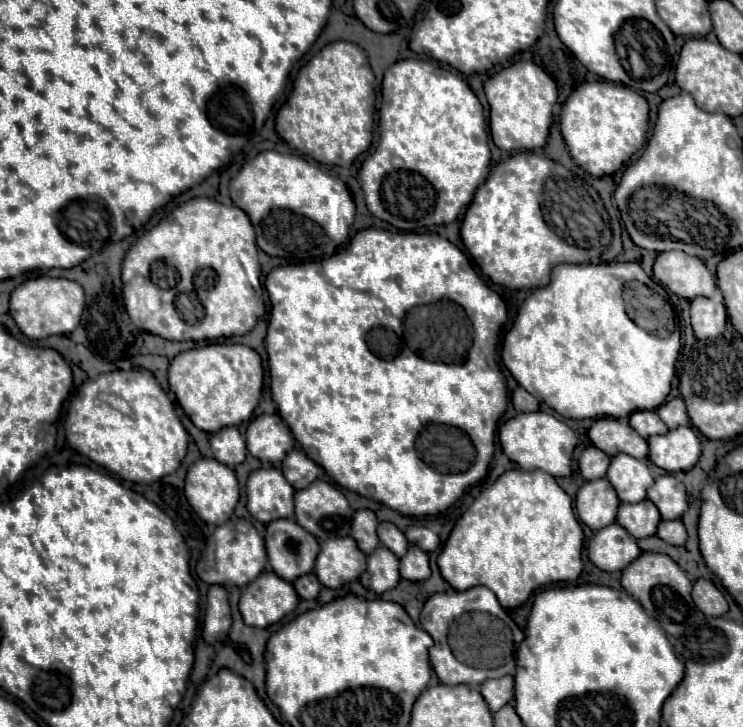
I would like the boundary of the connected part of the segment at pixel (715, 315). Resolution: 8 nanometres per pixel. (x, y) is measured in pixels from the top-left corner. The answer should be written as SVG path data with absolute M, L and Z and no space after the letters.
M711 298L691 300L691 326L699 340L721 336L725 324L727 324L727 312L721 302L715 302Z

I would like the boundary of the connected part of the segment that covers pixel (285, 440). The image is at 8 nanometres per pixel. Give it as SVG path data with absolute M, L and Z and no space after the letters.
M261 414L249 422L247 450L273 468L279 468L287 452L293 448L293 434L277 414Z

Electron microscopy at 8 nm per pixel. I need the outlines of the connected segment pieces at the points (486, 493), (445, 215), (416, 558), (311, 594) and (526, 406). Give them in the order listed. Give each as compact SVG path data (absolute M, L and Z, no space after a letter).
M507 470L497 478L495 484L485 488L469 510L457 520L437 558L437 564L441 576L455 590L463 592L471 586L487 586L503 608L517 608L539 586L577 580L583 570L581 548L583 530L573 514L571 498L559 488L555 478L543 470Z
M399 60L387 68L381 84L379 144L359 170L359 184L369 212L403 232L419 232L429 226L451 224L473 200L477 186L489 172L489 144L483 106L469 84L439 62Z
M411 546L407 550L407 554L401 558L399 572L401 572L401 578L405 578L405 580L413 580L413 582L427 580L431 576L427 554L423 550L419 550L417 546Z
M305 574L303 578L297 578L293 582L293 586L295 586L295 592L299 594L299 598L303 598L303 600L315 600L321 590L321 584L315 578L315 574Z
M521 386L515 388L511 400L513 400L513 406L515 406L517 412L535 412L535 410L539 410L537 398L531 396L531 394L529 394L525 388L521 388Z

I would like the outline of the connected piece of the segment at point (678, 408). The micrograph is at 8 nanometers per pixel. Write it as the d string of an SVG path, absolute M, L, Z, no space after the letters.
M673 398L669 402L665 402L663 406L657 408L659 418L673 430L679 426L687 426L689 424L689 416L685 410L685 402L681 398Z

